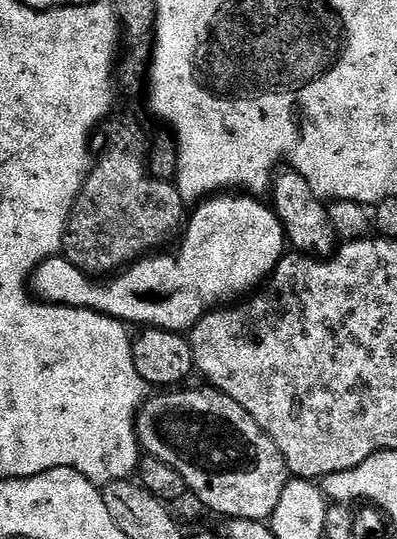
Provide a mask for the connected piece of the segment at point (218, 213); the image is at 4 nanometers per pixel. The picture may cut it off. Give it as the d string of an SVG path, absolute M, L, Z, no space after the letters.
M218 194L200 201L184 225L180 237L181 248L174 252L150 254L108 278L94 278L82 268L75 267L64 255L53 256L34 270L31 277L32 295L46 304L90 308L129 326L141 324L150 328L166 328L169 332L188 333L208 312L252 293L258 285L268 281L281 257L286 255L287 241L281 219L268 203L260 204L257 200L260 199L249 194Z

